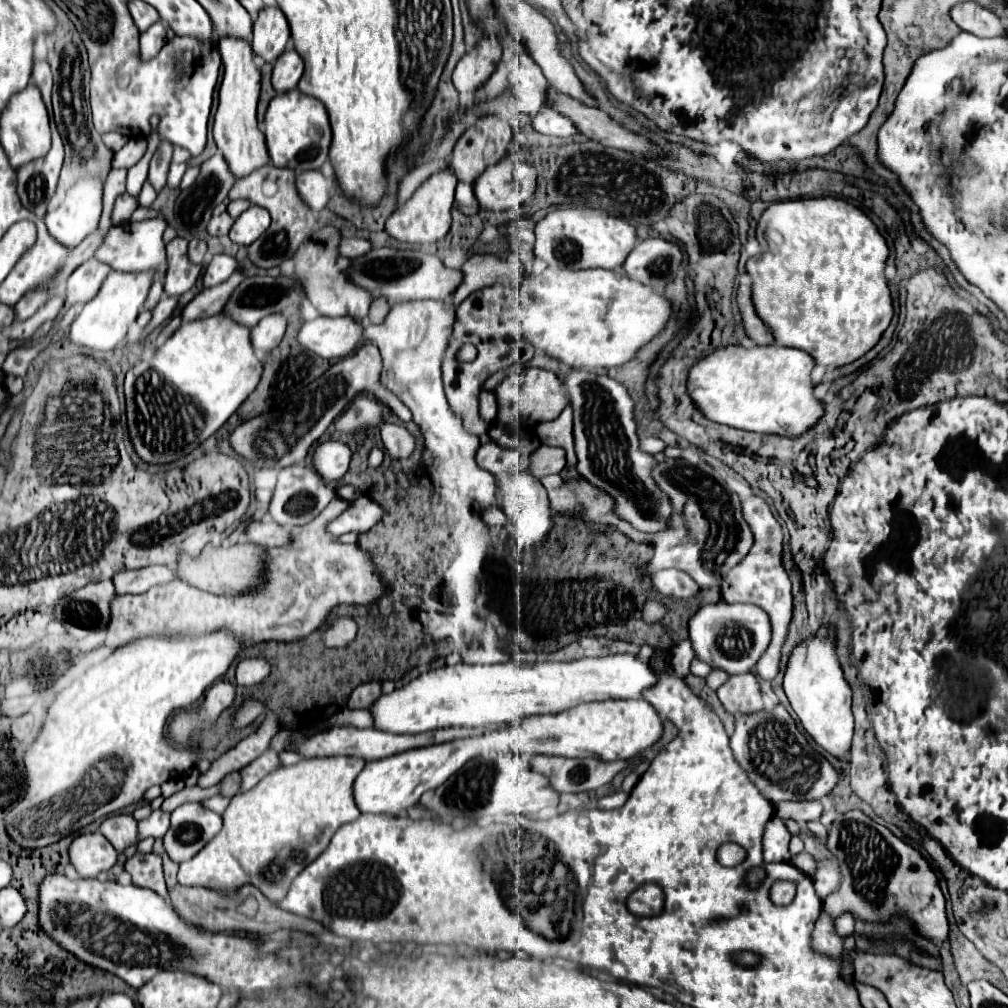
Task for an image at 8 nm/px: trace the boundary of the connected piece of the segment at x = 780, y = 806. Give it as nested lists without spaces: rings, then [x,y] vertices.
[[[778,802],[774,804],[774,814],[782,820],[806,824],[822,816],[822,802]]]

